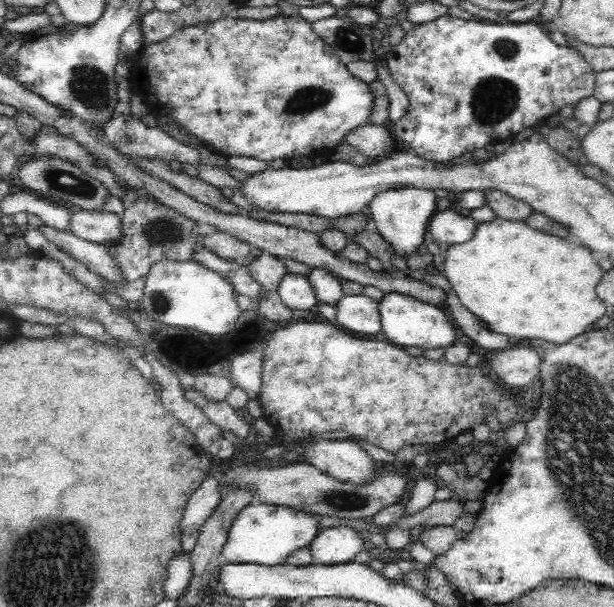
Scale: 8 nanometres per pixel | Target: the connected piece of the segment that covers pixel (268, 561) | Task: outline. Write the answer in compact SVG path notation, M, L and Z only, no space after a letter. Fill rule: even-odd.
M253 501L236 514L221 554L229 564L283 565L291 551L309 546L317 531L319 527L313 514Z

